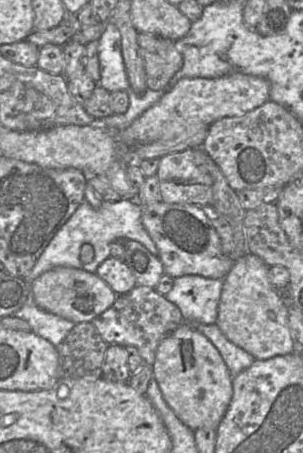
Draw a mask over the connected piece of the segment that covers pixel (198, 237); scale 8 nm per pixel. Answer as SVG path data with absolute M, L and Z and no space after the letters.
M160 200L142 207L141 222L158 249L165 274L172 278L199 275L224 279L234 265L229 254L222 251L221 240L213 222L200 206L169 204Z

